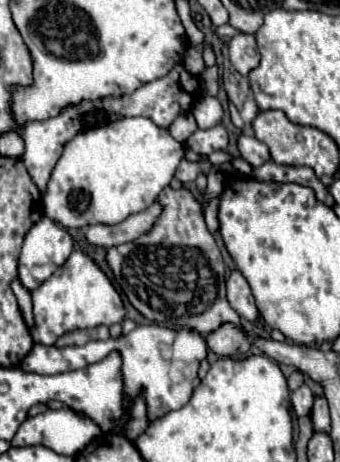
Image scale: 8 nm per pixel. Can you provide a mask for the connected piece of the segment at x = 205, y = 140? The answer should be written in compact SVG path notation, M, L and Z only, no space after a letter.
M215 126L207 130L197 130L185 144L197 154L211 154L215 150L225 150L229 144L229 138L223 126Z

